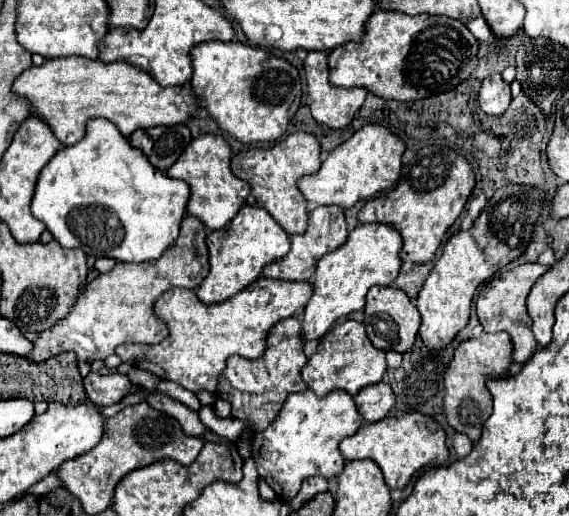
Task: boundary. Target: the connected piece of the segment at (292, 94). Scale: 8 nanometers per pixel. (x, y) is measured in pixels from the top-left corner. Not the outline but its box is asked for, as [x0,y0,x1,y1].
[190,41,302,143]

